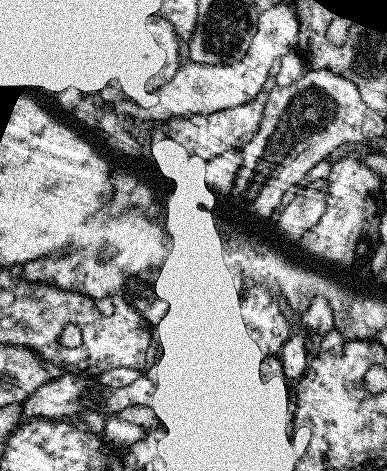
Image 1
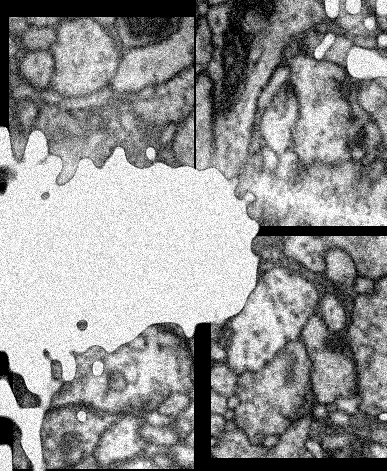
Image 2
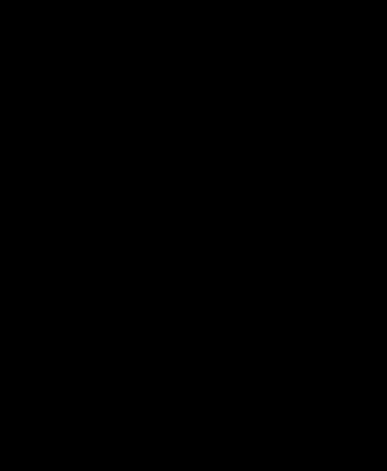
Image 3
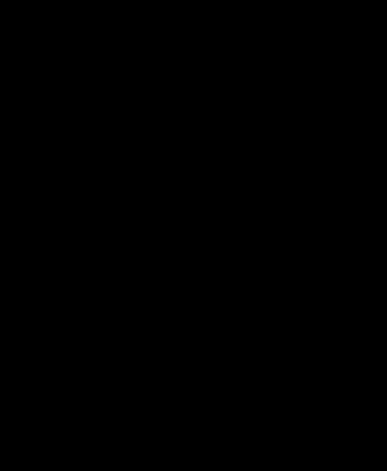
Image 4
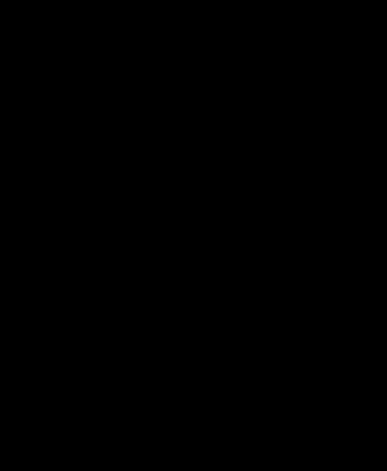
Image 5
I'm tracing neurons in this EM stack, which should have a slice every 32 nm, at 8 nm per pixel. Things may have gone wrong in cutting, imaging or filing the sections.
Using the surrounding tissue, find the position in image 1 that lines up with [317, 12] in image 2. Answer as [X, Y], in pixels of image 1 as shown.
[375, 127]

